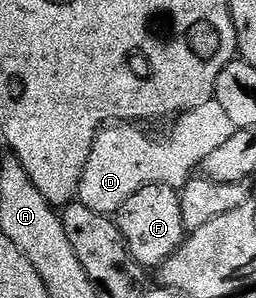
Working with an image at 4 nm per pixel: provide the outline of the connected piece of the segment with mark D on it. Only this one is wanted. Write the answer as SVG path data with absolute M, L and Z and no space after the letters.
M214 98L189 109L188 112L180 112L174 117L172 124L175 125L172 126L171 132L163 132L155 137L151 137L143 129L146 127L135 122L115 122L104 127L95 137L93 150L85 162L85 170L81 174L79 183L78 203L89 206L89 210L97 210L102 216L111 216L119 213L121 206L125 206L125 202L129 202L129 198L133 198L137 190L150 184L169 186L176 190L184 188L187 181L196 175L197 169L203 164L205 158L213 154L213 150L225 146L225 142L229 142L229 138L233 138L237 130L233 126L233 121L225 115L225 109Z

